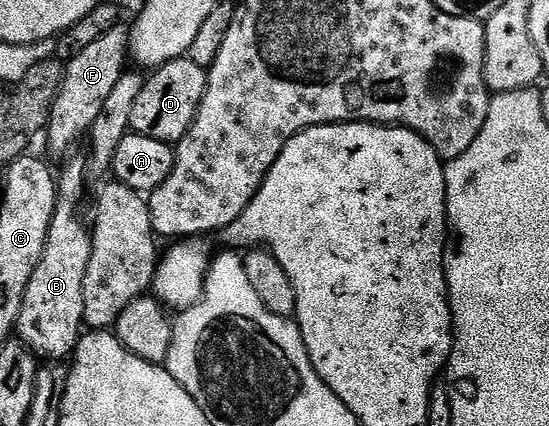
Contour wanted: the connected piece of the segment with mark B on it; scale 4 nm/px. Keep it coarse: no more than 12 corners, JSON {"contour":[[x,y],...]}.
{"contour":[[70,160],[16,336],[62,362],[84,332],[91,229],[78,217],[88,173]]}

